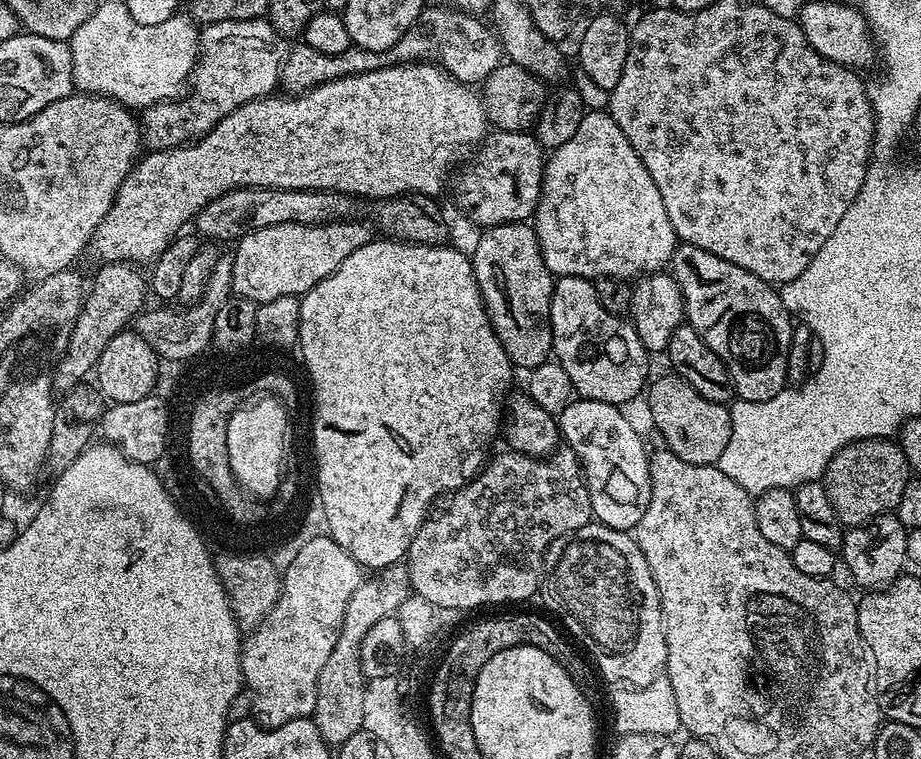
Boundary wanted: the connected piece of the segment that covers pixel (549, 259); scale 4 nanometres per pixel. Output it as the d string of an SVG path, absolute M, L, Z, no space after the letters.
M604 110L585 114L574 130L574 136L568 142L562 142L562 146L551 149L544 165L535 216L534 240L540 258L556 278L581 276L592 281L597 278L611 278L616 282L635 281L659 273L663 269L660 267L664 263L665 267L674 256L674 233L664 213L664 205L660 203L660 195L652 187L652 181L640 165L636 152L628 145L628 139L614 118Z

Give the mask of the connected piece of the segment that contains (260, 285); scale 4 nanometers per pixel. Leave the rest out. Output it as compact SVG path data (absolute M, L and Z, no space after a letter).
M356 220L343 222L321 222L318 224L279 224L259 228L239 237L235 241L231 295L241 300L250 300L259 306L283 296L303 297L318 282L322 282L354 250L372 243L374 232L371 227Z

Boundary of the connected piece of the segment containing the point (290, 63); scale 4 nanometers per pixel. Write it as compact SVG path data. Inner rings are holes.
M443 6L425 7L419 20L413 24L390 50L375 52L358 47L347 48L342 54L322 54L309 44L301 43L300 48L283 57L280 66L279 87L285 93L309 92L331 80L341 80L347 76L358 76L362 72L373 72L379 68L393 68L399 64L427 62L447 70L457 82L465 86L476 86L486 79L502 63L502 48L496 40L479 24L479 19L466 12L458 12Z

